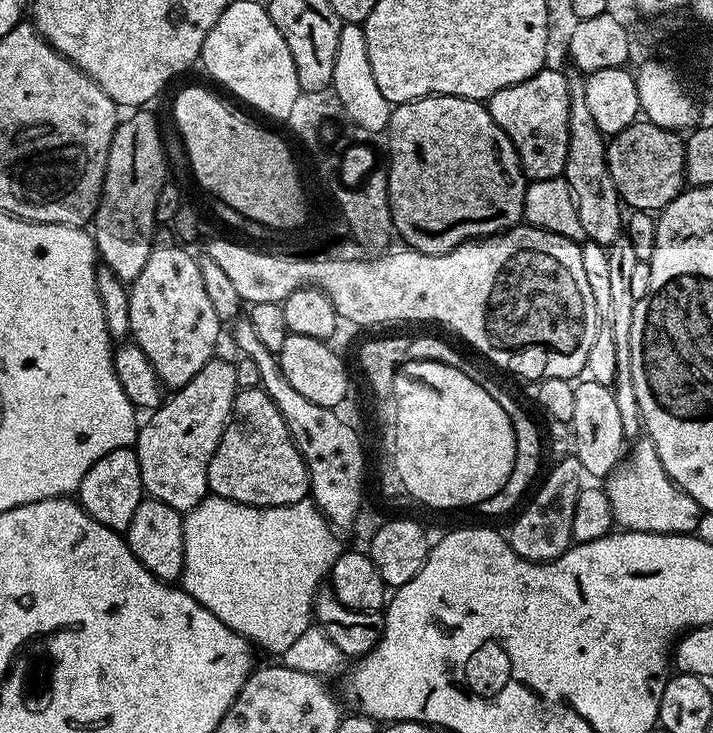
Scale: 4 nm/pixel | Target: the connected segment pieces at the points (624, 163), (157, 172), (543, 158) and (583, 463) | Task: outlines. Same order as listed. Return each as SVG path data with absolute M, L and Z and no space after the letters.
M640 118L637 119L636 123L626 126L626 130L622 130L618 135L607 141L606 151L610 178L614 178L614 186L618 190L620 199L629 209L656 214L663 210L675 196L680 195L686 184L684 178L685 141L682 136L680 140L680 136L679 131L663 128Z
M136 110L129 116L132 116L129 120L121 119L116 125L108 151L100 204L90 228L99 263L123 282L138 278L142 266L146 266L146 258L150 258L154 247L152 231L158 228L154 206L166 183L164 148L160 145L160 128L155 118L148 110Z
M551 66L541 68L537 76L518 82L509 88L498 90L486 101L486 107L492 113L494 122L512 139L516 153L520 155L520 166L529 181L554 180L563 177L568 149L568 81L565 73L555 72Z
M584 378L574 387L574 418L570 425L571 439L576 439L574 455L581 469L592 476L607 477L626 455L626 437L622 430L622 418L618 418L618 402L612 388L602 382Z

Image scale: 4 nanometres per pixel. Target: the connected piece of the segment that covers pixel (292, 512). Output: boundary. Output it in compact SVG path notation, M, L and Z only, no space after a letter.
M211 494L184 516L184 574L182 587L210 614L227 623L239 636L249 637L257 649L282 654L313 623L312 599L320 591L342 545L332 524L311 499L297 504L255 508Z

